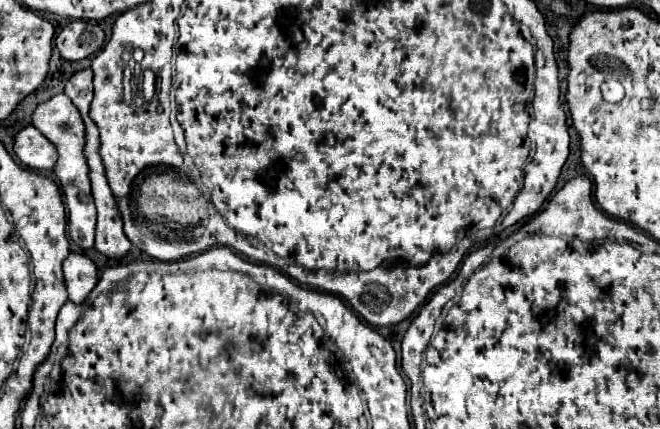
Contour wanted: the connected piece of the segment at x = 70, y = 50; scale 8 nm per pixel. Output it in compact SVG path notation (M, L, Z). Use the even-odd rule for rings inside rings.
M74 20L70 22L56 40L56 48L60 50L62 58L76 62L84 60L90 54L98 52L104 44L104 32L96 22Z

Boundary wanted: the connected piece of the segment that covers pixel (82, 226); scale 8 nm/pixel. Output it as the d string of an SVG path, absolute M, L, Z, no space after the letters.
M56 94L50 100L38 104L38 108L34 110L34 116L32 116L32 124L58 150L58 162L56 162L54 174L58 176L58 180L62 184L62 192L66 196L70 238L82 248L92 248L94 246L94 226L96 226L96 206L94 206L94 200L92 200L90 178L88 178L90 168L88 168L88 162L86 162L86 156L84 156L86 126L82 122L82 116L66 94Z

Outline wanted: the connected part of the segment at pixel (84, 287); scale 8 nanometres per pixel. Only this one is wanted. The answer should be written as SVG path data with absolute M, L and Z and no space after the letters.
M70 252L68 258L64 260L64 280L70 300L80 304L98 282L96 264L80 252Z

